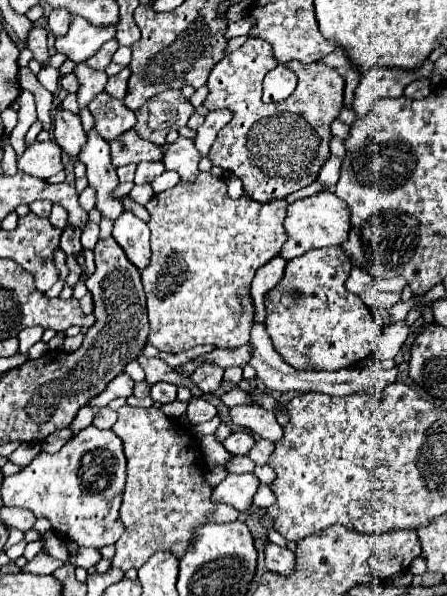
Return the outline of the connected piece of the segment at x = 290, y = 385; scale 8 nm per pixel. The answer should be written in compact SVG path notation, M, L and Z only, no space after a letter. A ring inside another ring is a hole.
M252 321L252 333L250 333L250 345L252 345L252 353L250 353L250 361L248 365L252 365L256 369L258 379L264 383L264 387L268 387L270 391L280 391L280 393L288 393L288 391L296 391L296 393L310 393L310 391L320 391L320 393L328 393L328 395L350 395L350 393L360 393L360 391L368 391L372 393L376 399L382 397L382 389L396 381L398 369L392 367L390 371L380 369L380 365L372 365L368 369L340 369L340 371L298 371L290 365L286 365L282 361L282 357L276 353L264 323Z

